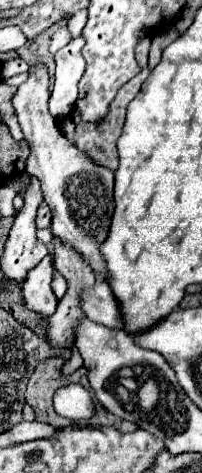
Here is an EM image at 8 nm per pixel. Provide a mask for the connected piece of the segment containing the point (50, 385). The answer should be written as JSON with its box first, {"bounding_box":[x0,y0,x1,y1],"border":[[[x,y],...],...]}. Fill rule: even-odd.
{"bounding_box":[26,355,106,429],"border":[[[62,355],[44,359],[36,365],[30,381],[28,381],[28,389],[26,389],[26,403],[34,409],[36,419],[42,423],[50,423],[56,429],[64,429],[64,427],[86,427],[86,425],[106,425],[106,411],[102,405],[96,405],[96,413],[90,419],[84,421],[72,421],[66,417],[56,415],[54,407],[52,407],[52,395],[58,387],[66,385],[66,383],[80,383],[84,387],[88,387],[88,379],[86,379],[86,367],[80,367],[78,371],[74,371],[72,375],[64,377],[62,375],[62,365],[64,359]]]}

